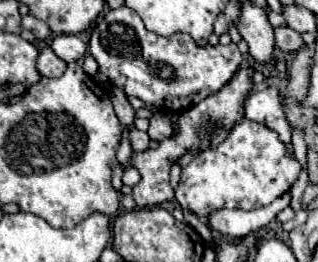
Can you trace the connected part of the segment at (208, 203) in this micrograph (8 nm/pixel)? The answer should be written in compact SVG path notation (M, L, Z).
M240 120L228 138L210 150L204 150L192 158L182 170L180 184L176 188L176 200L182 208L198 214L200 218L210 216L216 210L254 210L270 204L292 188L300 172L300 162L282 148L282 142L270 128L254 124L252 120Z

